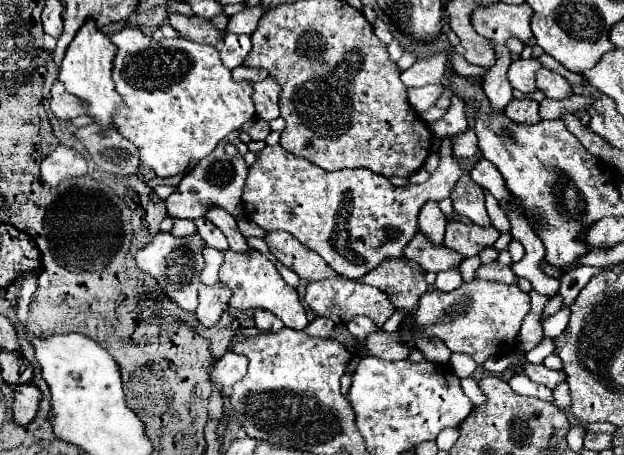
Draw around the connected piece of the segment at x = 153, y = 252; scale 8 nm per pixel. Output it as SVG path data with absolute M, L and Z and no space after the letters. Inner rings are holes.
M166 231L166 233L158 233L150 245L146 245L144 249L138 251L136 263L144 273L158 279L162 291L174 303L178 303L180 309L196 311L200 273L204 269L204 257L202 257L204 247L206 247L206 243L198 233L188 235L188 237L174 237L170 231Z

